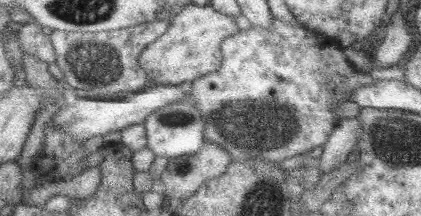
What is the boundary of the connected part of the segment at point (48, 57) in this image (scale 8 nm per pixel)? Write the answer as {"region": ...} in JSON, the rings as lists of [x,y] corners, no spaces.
{"region":[[[36,21],[24,23],[18,35],[24,53],[35,55],[48,63],[57,61],[58,54],[52,36],[44,33],[44,29]]]}

